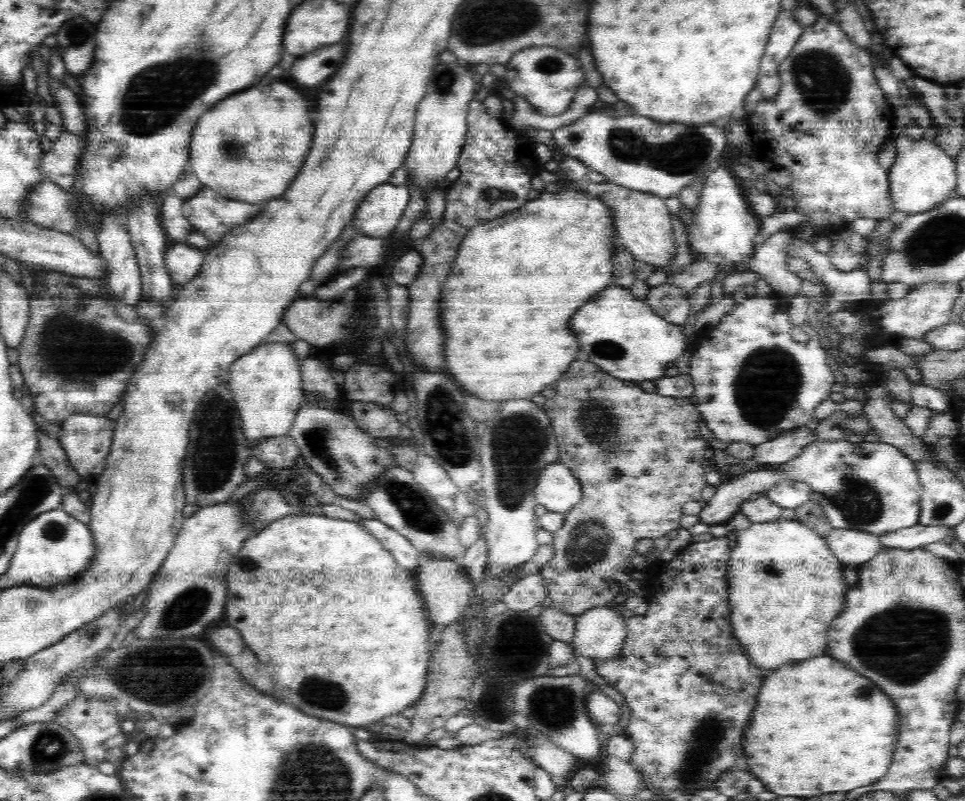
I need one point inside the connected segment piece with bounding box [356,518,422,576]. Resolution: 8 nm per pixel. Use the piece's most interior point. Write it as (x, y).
(405, 553)

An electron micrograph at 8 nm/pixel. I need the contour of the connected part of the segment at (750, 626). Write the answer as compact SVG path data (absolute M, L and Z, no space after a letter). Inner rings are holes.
M772 520L772 522L760 522L754 524L746 530L740 530L737 533L737 540L733 543L731 549L730 560L728 561L728 574L726 574L726 582L730 586L730 614L732 614L732 631L740 645L742 645L742 653L748 655L750 660L760 668L778 668L782 664L788 664L792 660L806 660L806 658L814 658L822 654L822 646L824 646L824 654L826 654L826 632L828 632L830 623L846 608L846 594L850 588L842 573L845 565L834 555L832 549L828 546L827 540L819 536L814 530L807 528L798 520Z

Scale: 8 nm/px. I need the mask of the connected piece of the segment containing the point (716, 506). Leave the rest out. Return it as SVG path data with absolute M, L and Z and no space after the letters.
M834 440L828 442L812 441L808 446L804 446L802 453L780 465L778 469L763 469L758 472L746 472L740 474L738 479L726 478L719 485L712 498L703 505L700 512L700 521L706 525L727 524L738 512L740 505L750 499L753 493L762 494L763 491L770 491L774 486L782 482L802 482L811 487L812 495L810 499L818 503L824 510L827 520L833 528L844 530L860 530L874 535L882 535L886 532L912 528L919 524L921 495L923 492L916 462L905 456L898 448L892 444L880 441L852 443L847 440Z

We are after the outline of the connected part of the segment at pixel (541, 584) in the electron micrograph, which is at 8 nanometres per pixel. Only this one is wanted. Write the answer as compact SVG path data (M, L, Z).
M530 573L513 581L503 596L508 609L528 611L547 597L546 583L541 573Z

